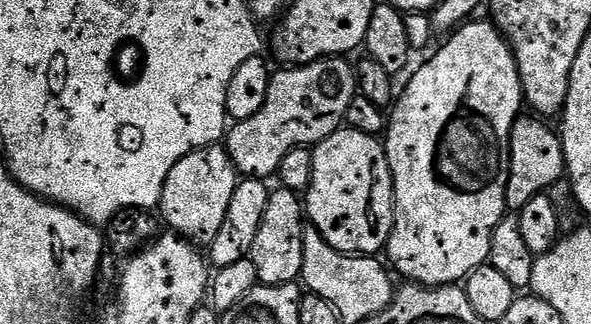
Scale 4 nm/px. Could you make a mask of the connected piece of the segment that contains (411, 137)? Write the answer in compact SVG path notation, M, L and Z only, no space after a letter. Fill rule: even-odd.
M468 20L458 30L454 31L444 41L448 42L408 80L407 87L404 90L402 87L401 93L394 99L393 109L390 111L385 131L385 149L391 169L391 179L395 185L395 223L385 247L385 255L387 254L388 258L386 261L390 263L393 270L393 265L395 265L396 271L394 270L394 273L396 275L399 273L403 280L428 288L432 286L454 286L462 283L476 268L484 265L491 256L493 231L508 213L507 185L509 184L509 160L511 159L511 133L513 132L513 124L521 116L522 110L519 109L524 109L525 106L523 85L519 75L519 62L515 59L515 51L512 50L511 43L503 37L503 33L496 28L494 22L490 20L475 21L479 20Z

